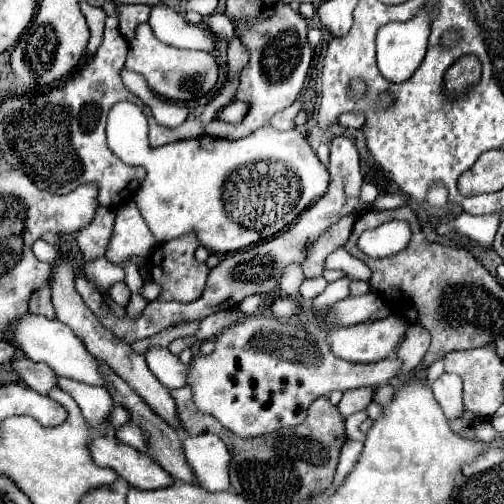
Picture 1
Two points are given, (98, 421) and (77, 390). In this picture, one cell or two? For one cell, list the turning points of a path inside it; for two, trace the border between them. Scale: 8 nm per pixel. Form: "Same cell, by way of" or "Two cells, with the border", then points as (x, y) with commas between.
Same cell, by way of (87, 406)

